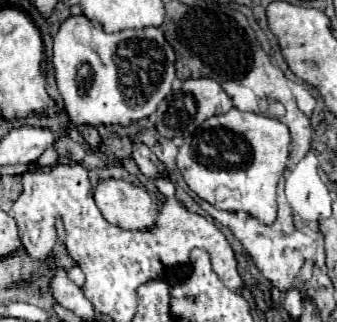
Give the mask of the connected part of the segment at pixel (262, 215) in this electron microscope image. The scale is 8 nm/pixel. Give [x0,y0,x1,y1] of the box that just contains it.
[177,108,289,222]

